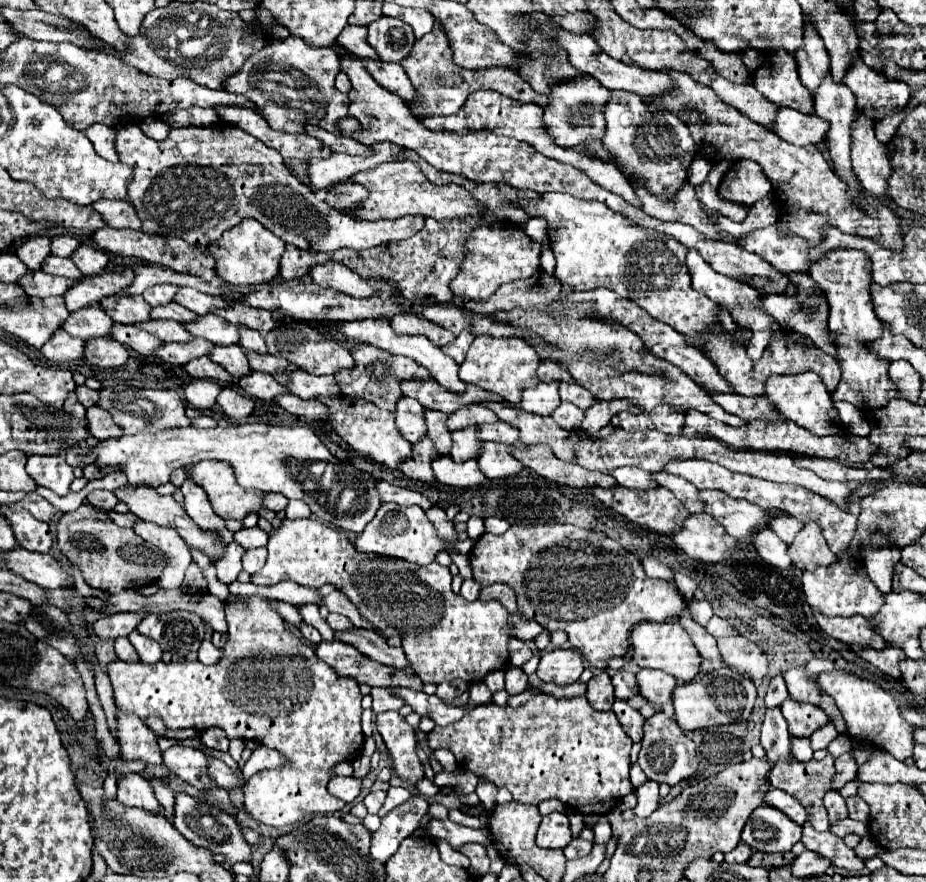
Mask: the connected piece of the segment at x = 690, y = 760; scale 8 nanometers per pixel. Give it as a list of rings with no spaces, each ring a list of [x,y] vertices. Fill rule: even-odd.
[[[657,712],[645,722],[645,736],[641,744],[643,746],[641,746],[637,764],[647,774],[647,778],[657,784],[675,786],[677,782],[689,778],[697,770],[697,752],[695,752],[693,740],[687,738],[685,732],[679,728],[679,724],[663,712]]]

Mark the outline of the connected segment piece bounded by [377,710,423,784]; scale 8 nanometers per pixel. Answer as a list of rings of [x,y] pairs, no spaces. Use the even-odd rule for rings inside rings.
[[[397,710],[377,714],[377,728],[391,752],[393,770],[407,782],[419,782],[423,766],[415,752],[415,730]]]

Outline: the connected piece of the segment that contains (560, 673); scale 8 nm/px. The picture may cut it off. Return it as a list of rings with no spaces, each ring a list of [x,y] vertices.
[[[553,650],[541,656],[537,676],[543,682],[553,682],[559,686],[573,684],[585,670],[581,654],[577,650]]]

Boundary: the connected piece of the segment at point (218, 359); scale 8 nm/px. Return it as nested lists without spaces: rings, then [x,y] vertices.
[[[233,344],[233,346],[213,346],[213,352],[209,354],[209,358],[215,364],[221,364],[231,376],[245,376],[251,372],[249,364],[247,364],[247,356],[243,354],[243,348]]]

